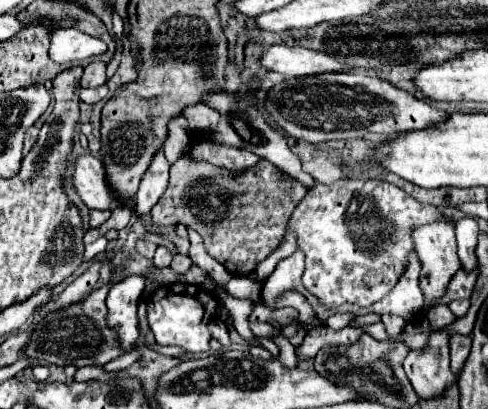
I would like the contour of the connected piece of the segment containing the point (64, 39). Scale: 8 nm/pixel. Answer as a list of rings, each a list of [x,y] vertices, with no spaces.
[[[60,28],[52,34],[50,42],[50,58],[58,64],[74,62],[74,60],[86,60],[90,56],[98,56],[106,50],[106,44],[98,38],[92,38],[84,32],[78,32],[74,28]]]

